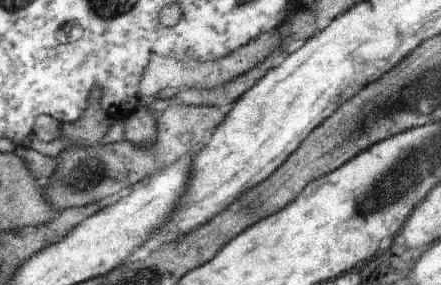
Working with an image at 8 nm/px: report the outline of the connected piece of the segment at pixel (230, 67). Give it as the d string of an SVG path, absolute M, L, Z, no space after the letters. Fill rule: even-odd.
M280 28L273 29L268 33L261 33L257 38L250 40L244 47L238 48L231 54L217 59L216 61L197 61L197 60L179 60L173 58L153 57L145 67L143 76L140 80L139 96L153 96L163 88L185 86L196 89L217 88L220 84L234 79L237 75L246 73L256 64L259 64L264 58L267 58L282 41L282 35L279 34Z

